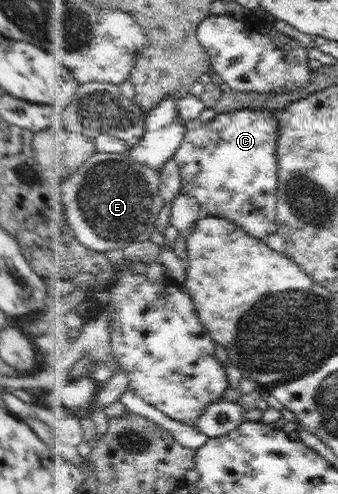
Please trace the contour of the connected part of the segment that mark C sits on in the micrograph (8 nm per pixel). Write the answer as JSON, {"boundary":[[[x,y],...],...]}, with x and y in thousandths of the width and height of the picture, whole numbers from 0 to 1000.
{"boundary":[[[660,184],[633,217],[639,237],[615,247],[589,241],[556,247],[556,269],[518,320],[533,332],[544,368],[541,391],[571,395],[607,421],[607,433],[675,441],[716,457],[743,478],[790,482],[825,472],[822,413],[828,383],[825,263],[831,249],[822,227],[701,219],[695,227],[642,227],[654,202],[672,186]]]}

